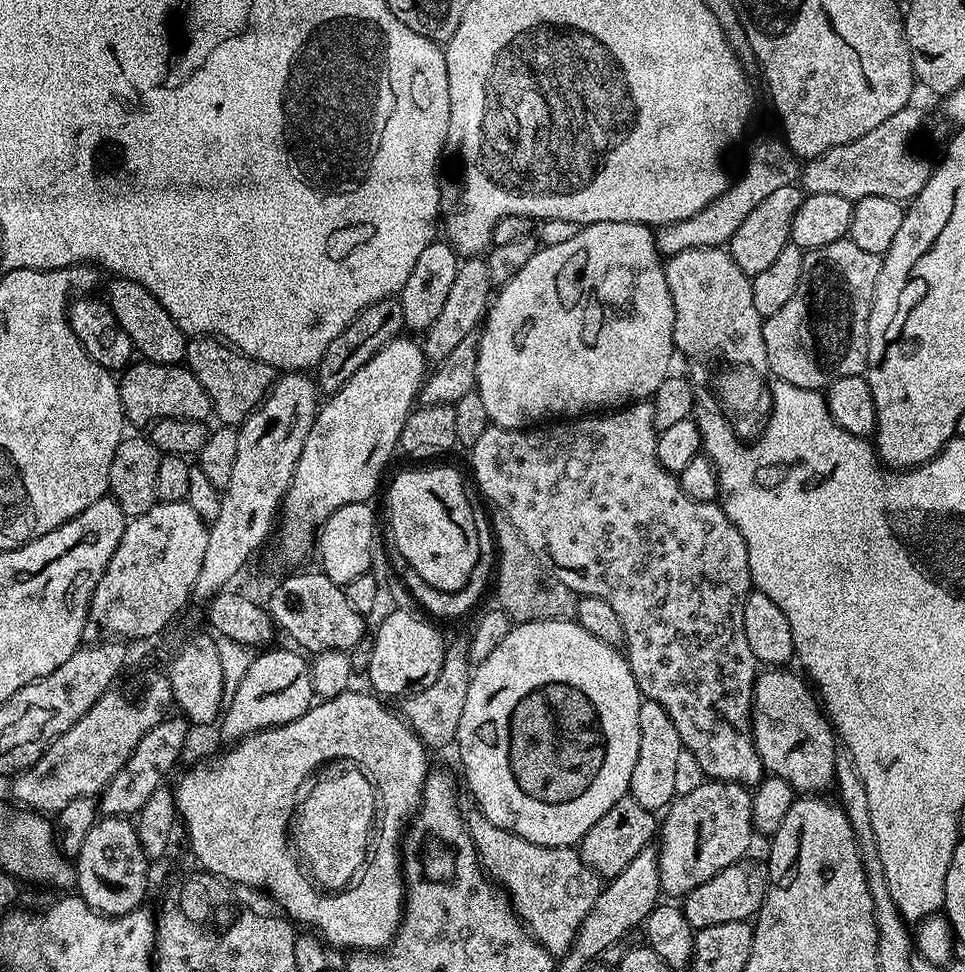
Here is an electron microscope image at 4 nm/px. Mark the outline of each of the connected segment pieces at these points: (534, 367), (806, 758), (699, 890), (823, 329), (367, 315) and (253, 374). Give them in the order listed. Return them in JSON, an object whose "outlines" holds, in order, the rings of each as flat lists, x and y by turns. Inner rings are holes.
{"outlines":[[[594,222,573,231,569,240,557,244,537,247,534,255,525,262,522,270,514,274,495,293,490,307,479,329,478,370,475,391,479,392,486,405,489,421,498,428,522,428,536,426,539,420,559,421,561,418,580,418,597,410,612,410,629,402,640,402,651,398,670,375,668,367,674,351,672,331,674,330,674,302,670,298,670,286,666,286,664,260,656,248,656,233,649,225,634,222]],[[757,675,754,735,765,773,788,781,797,793,816,794,836,779,838,737,830,730,830,721,822,714,819,699,814,698,811,691,804,692,806,680,800,676]],[[752,858,739,860,726,866,726,870,714,874,714,878,702,882,702,886,690,890,688,895,683,897,684,917,687,918,688,925,694,930,706,926,719,926,722,922,751,921,759,912,762,902,766,898,767,889,767,867,763,863,755,864]],[[847,238,839,240,838,242,830,242,830,246,810,248,805,251,804,261,802,262,802,278,798,278,798,290,794,290,790,302,786,302,786,306,782,306,782,310,778,310,778,314,767,317,767,319,763,321,762,327,758,333,759,339,764,339,764,352,768,355,768,368,773,372,773,377,775,377,776,380,785,380,799,388,824,390,827,389,829,384,832,384,838,378,858,376,867,369,868,323,870,322,870,310,872,309,874,290,876,289,878,274,880,273,880,261,881,257,870,254,858,246,854,246,854,242]],[[399,299,379,300,370,307,361,310,349,322,346,330,342,330,342,334,338,334,338,338,334,338,334,342,330,342,326,354,316,365,314,379,319,391,324,394,337,392,358,369,366,366,366,362,370,362,370,358,374,358,374,354,381,352,391,340,397,339,403,328,404,319,402,318,402,306]],[[194,336,188,340,188,349,184,355,186,366,202,382,202,390,210,394,210,402,215,419,220,419,219,423,224,426,239,426,244,423,245,418,254,411,271,390,274,381,277,379,277,369,271,368,266,362,255,360,252,356,246,356,242,352,236,351,225,341,215,336]]]}

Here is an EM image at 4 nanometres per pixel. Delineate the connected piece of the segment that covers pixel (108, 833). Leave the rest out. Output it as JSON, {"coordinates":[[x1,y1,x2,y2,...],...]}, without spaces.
{"coordinates":[[104,816,86,834,82,850,74,857,75,891,103,916,121,916,141,907,148,892,150,861,138,842,135,823,123,816]]}

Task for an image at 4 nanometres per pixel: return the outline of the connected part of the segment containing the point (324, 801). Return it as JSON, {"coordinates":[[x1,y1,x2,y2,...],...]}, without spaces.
{"coordinates":[[332,762,319,776,320,781,311,785,312,793,308,797,305,795,299,805,294,848,302,857,311,879,321,889,339,890,355,881,368,859,374,821,378,816,378,801,371,780,361,768]]}

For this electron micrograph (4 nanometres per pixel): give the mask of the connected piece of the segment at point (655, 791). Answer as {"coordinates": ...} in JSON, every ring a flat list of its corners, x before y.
{"coordinates":[[641,699,638,726,638,762,634,762,634,774,630,774,628,795,634,798,634,802,638,802,638,806,646,806,646,810,660,814,677,797,674,790,674,774,682,745,674,722,670,722,670,714,666,714,666,710,662,710,658,702]]}

